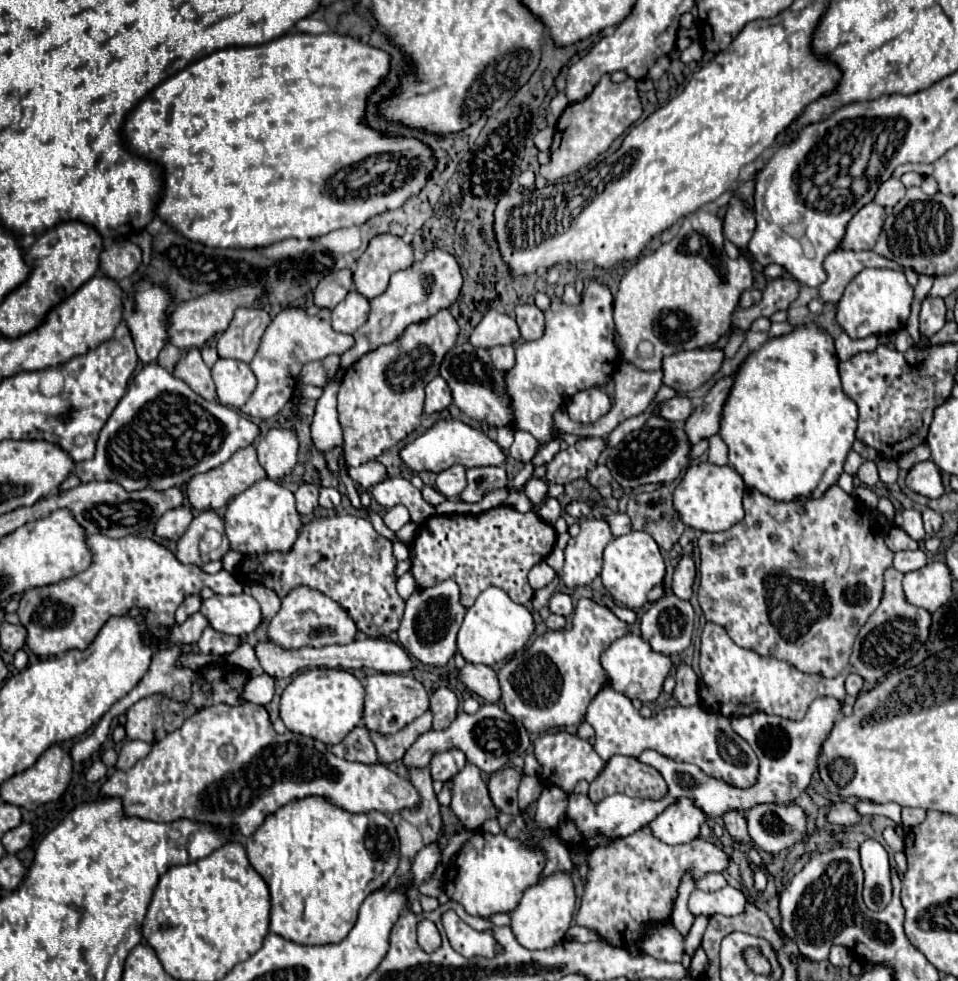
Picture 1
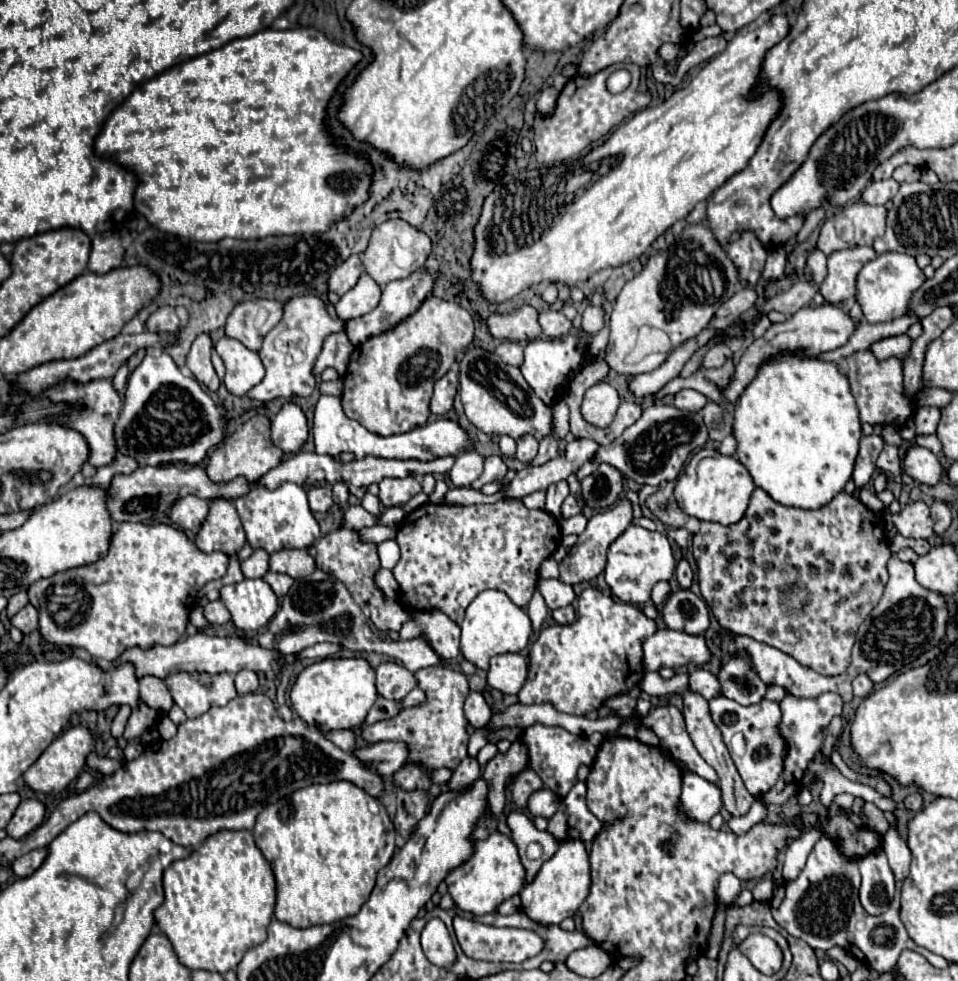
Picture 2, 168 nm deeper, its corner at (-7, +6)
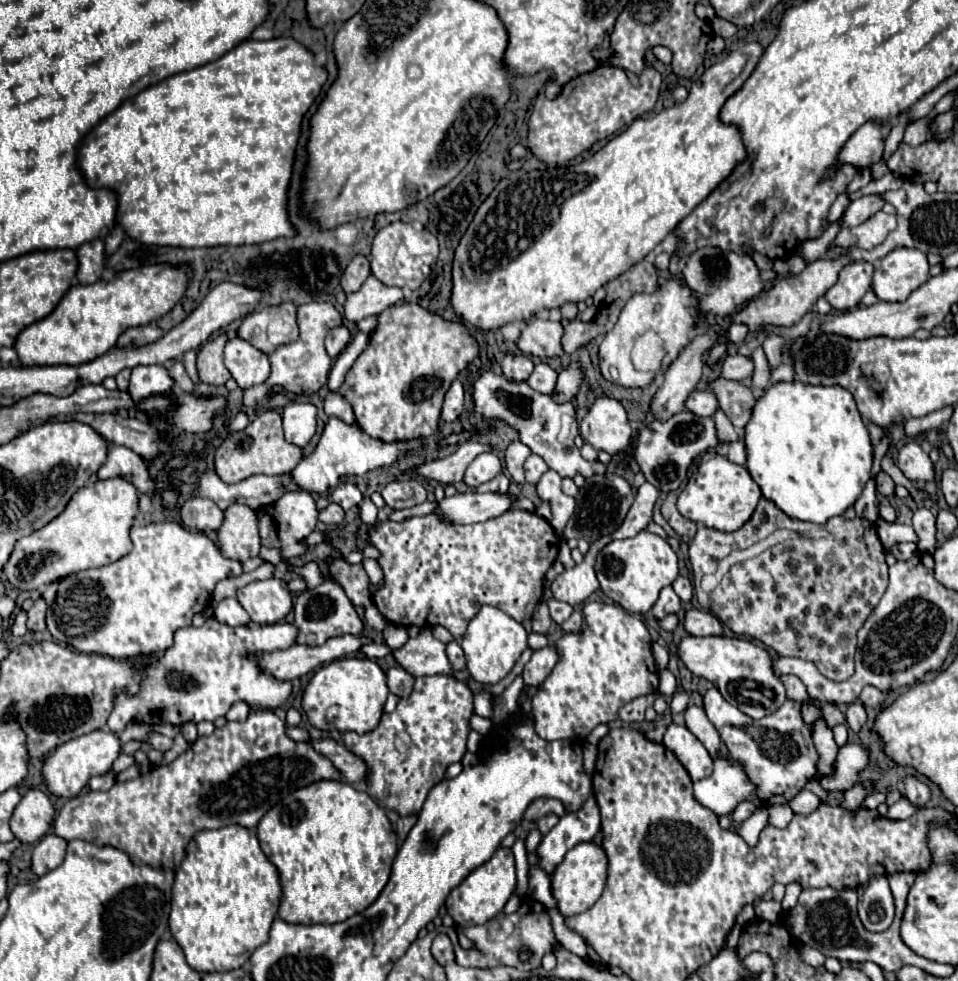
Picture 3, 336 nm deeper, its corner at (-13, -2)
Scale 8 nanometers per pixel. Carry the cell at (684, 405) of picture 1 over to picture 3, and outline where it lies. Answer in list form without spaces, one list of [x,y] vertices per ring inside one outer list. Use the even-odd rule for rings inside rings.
[[[694,390],[686,400],[686,408],[696,416],[714,416],[718,400],[710,390]]]

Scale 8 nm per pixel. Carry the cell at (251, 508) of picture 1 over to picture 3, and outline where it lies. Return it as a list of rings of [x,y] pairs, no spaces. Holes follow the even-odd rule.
[[[286,492],[274,504],[258,510],[258,528],[260,528],[262,544],[280,548],[284,560],[302,556],[306,552],[308,546],[300,544],[300,540],[314,530],[316,522],[318,522],[318,508],[314,498],[308,492]]]

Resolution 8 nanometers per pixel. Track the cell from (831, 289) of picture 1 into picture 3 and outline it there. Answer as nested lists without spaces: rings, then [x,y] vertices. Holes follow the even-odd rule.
[[[852,262],[842,272],[838,282],[824,294],[828,304],[834,310],[846,312],[860,304],[862,296],[872,286],[872,264],[870,262]]]

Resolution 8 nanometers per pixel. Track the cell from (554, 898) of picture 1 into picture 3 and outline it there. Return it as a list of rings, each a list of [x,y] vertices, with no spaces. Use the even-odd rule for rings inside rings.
[[[580,842],[578,846],[574,846],[566,854],[564,862],[552,874],[552,894],[556,896],[560,912],[564,916],[572,916],[572,914],[580,914],[580,912],[588,910],[592,904],[596,904],[596,900],[600,898],[604,884],[606,884],[606,872],[608,872],[608,856],[602,846],[598,846],[594,842]]]

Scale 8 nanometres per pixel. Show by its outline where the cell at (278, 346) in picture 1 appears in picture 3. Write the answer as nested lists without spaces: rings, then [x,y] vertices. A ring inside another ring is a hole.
[[[308,302],[298,306],[298,326],[300,326],[300,340],[280,346],[274,354],[270,354],[272,362],[272,374],[262,386],[252,386],[244,392],[244,406],[250,410],[256,410],[256,406],[264,406],[270,398],[268,392],[272,388],[284,388],[290,394],[302,396],[302,394],[312,394],[320,390],[326,380],[328,372],[332,368],[332,358],[326,354],[324,348],[324,338],[330,328],[336,324],[342,324],[340,312],[330,304],[330,302]]]

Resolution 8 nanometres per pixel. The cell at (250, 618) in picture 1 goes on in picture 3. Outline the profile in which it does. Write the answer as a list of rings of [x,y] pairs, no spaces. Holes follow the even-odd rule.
[[[278,578],[250,582],[238,590],[236,598],[256,624],[280,622],[292,610],[292,596],[286,590],[286,582]]]

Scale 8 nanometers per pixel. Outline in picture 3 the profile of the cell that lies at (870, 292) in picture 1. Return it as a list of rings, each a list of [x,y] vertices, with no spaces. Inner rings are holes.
[[[894,248],[876,264],[872,290],[884,302],[900,302],[926,280],[930,280],[926,254],[918,248]]]

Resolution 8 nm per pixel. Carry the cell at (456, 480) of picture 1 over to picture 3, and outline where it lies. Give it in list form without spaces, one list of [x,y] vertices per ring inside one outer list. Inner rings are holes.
[[[480,454],[466,470],[466,476],[464,476],[464,482],[470,486],[470,488],[476,488],[488,480],[492,480],[494,476],[498,476],[502,472],[502,464],[498,460],[496,454]]]

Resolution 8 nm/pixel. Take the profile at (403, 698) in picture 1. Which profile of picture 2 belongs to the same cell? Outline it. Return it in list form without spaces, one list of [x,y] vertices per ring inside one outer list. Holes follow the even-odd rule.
[[[384,662],[376,668],[376,688],[386,700],[400,700],[418,686],[416,676],[400,662]]]

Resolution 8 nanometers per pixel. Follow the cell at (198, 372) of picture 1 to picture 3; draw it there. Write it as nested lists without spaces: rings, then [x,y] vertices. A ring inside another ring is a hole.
[[[222,332],[216,338],[208,340],[200,348],[200,352],[198,352],[198,374],[200,374],[200,380],[204,384],[222,386],[230,378],[230,372],[222,360],[222,350],[224,350],[226,340],[228,340],[228,336]]]

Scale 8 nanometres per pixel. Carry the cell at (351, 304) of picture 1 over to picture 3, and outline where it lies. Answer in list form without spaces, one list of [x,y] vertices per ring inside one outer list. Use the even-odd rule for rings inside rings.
[[[370,276],[360,290],[350,292],[344,304],[344,316],[350,322],[360,322],[366,316],[380,314],[386,308],[398,304],[402,300],[402,290],[394,286],[382,284],[378,278]]]

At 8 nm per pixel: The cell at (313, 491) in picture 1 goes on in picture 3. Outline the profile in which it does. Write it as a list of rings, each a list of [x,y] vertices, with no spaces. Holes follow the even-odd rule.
[[[330,502],[330,504],[320,512],[320,520],[322,520],[324,524],[334,524],[334,526],[338,526],[338,524],[344,522],[344,510],[342,510],[338,504]]]

